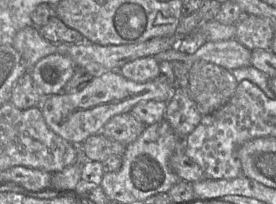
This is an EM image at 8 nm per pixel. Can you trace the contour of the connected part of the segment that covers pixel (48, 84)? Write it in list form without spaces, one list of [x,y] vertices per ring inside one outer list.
[[[51,54],[40,59],[30,71],[32,79],[44,96],[63,91],[77,67],[73,61],[61,54]]]

